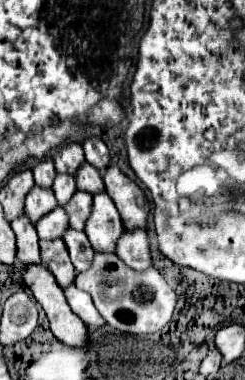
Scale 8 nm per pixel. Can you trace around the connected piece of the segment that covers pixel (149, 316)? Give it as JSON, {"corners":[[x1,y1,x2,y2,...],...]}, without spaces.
{"corners":[[95,253,91,269,79,273,75,277,75,285,91,295,97,311,113,329,131,335,161,331,171,321,177,299,175,291,169,287,169,283,155,267,149,267,145,271,135,271,129,269,117,255,105,255,105,253]]}

